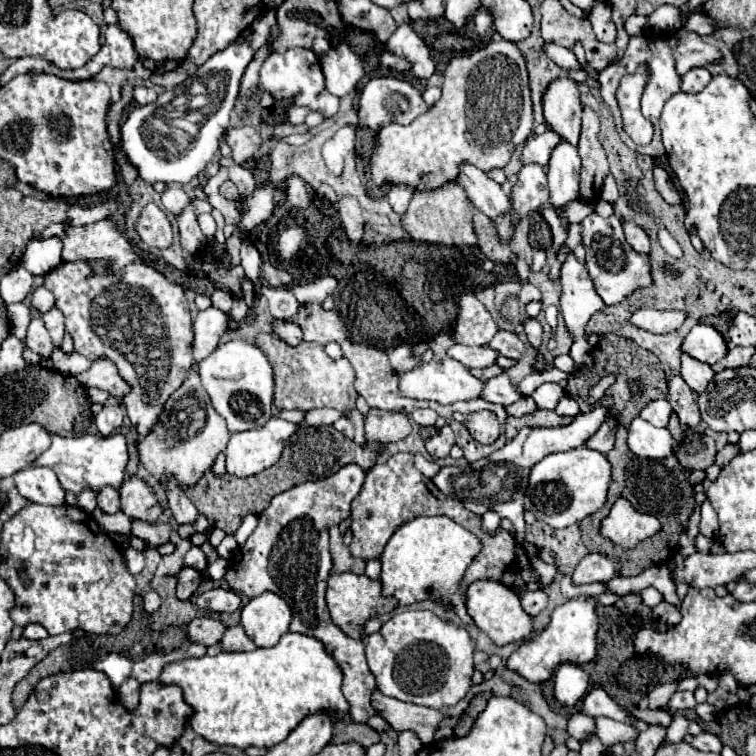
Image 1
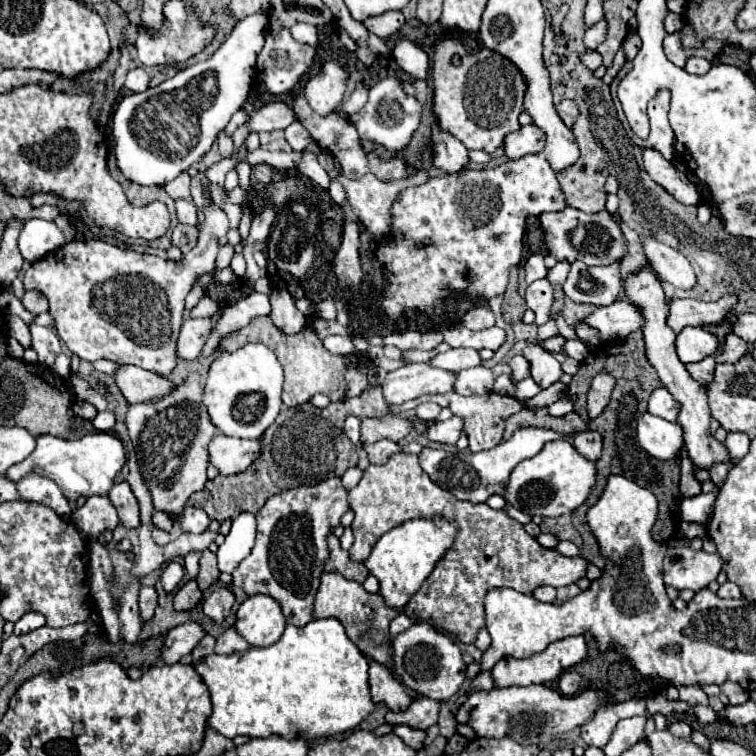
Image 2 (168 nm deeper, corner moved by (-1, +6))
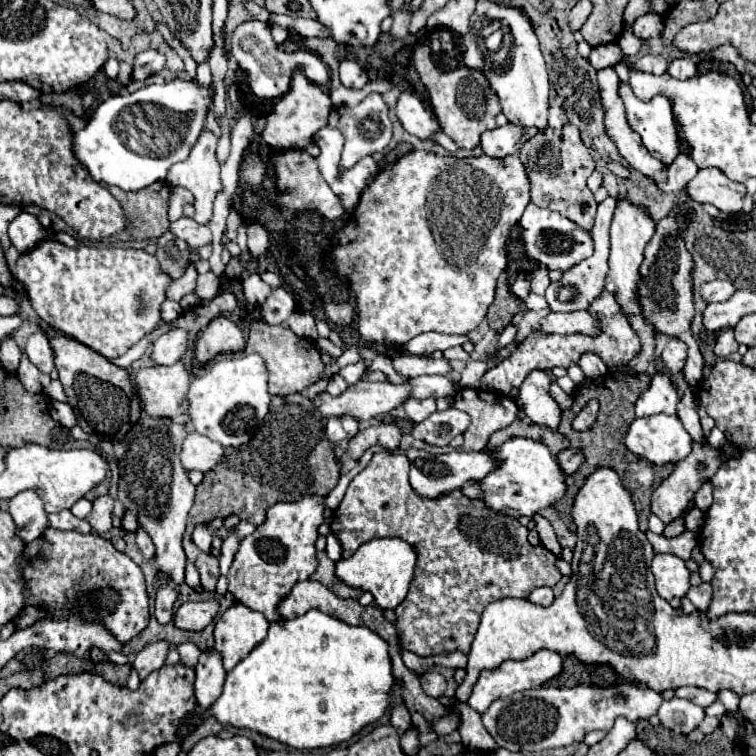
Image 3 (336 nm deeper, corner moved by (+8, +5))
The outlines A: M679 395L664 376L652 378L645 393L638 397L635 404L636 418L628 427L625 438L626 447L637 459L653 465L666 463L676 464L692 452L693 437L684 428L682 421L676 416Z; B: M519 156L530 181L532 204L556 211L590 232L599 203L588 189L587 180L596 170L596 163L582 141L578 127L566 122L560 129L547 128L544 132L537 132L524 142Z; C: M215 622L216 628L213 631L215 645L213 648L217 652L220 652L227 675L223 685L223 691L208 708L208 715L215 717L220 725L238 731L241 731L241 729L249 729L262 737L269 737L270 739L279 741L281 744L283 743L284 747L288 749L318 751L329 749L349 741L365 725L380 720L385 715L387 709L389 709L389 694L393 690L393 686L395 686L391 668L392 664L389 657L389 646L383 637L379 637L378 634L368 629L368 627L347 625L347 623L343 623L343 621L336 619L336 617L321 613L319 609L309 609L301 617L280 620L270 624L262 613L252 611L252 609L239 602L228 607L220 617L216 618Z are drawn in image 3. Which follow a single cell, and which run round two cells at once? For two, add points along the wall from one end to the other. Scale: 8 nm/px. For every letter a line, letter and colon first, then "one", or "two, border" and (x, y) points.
A: two, border (675, 416), (660, 412), (636, 418)
B: one
C: two, border (271, 624), (267, 628), (267, 635), (264, 639), (227, 672)

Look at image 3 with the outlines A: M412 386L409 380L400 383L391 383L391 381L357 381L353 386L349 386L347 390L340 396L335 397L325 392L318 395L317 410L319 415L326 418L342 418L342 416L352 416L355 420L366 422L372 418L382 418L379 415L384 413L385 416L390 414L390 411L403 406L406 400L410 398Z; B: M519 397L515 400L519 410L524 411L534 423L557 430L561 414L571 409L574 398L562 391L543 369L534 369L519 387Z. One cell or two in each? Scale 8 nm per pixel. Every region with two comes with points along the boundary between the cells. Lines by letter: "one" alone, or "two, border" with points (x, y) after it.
A: one
B: two, border (551, 383), (548, 388), (548, 394), (563, 411)

